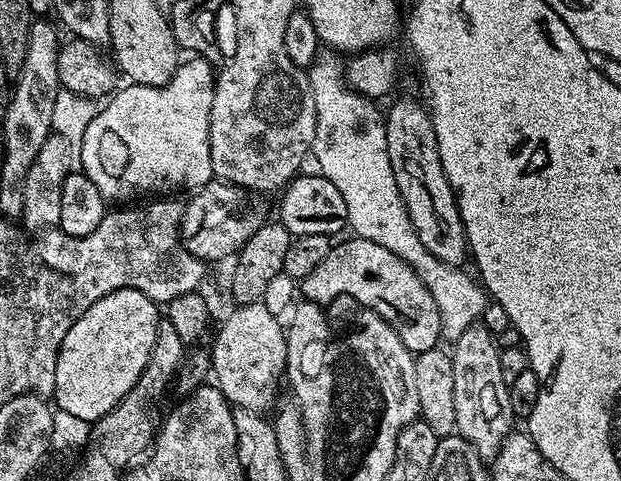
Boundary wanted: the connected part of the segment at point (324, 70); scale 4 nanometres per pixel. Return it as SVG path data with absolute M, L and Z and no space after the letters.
M326 51L321 54L308 69L312 95L316 99L316 135L312 146L312 157L318 160L321 176L327 177L336 191L344 198L348 207L348 225L353 236L363 237L372 243L380 243L380 247L388 247L392 255L396 255L428 287L432 299L436 299L436 307L440 311L440 327L442 328L442 341L453 343L468 331L470 325L481 318L488 300L488 294L477 276L465 273L465 268L440 263L424 243L420 243L420 235L416 235L416 227L412 227L412 219L408 219L408 211L402 202L400 187L396 187L396 175L392 175L392 163L388 163L388 139L386 138L386 119L383 110L377 109L369 100L369 96L355 93L353 89L344 84L344 61L341 56Z

